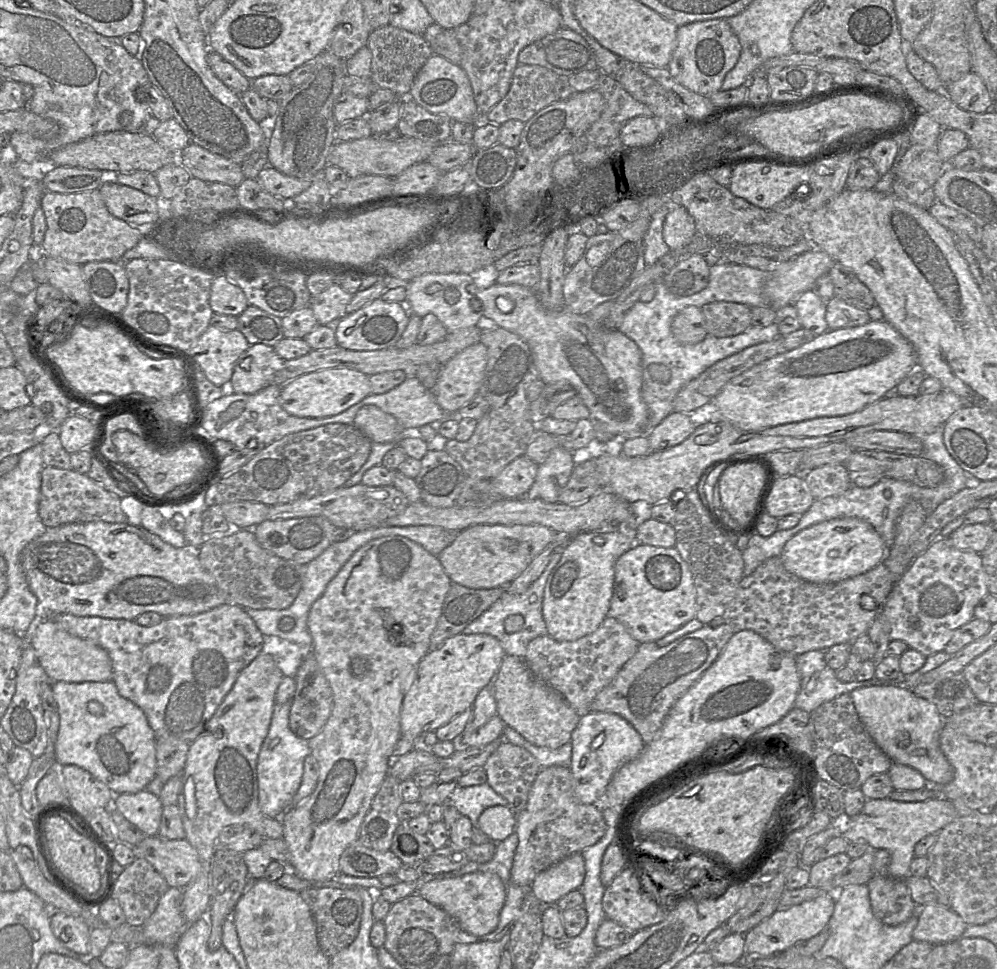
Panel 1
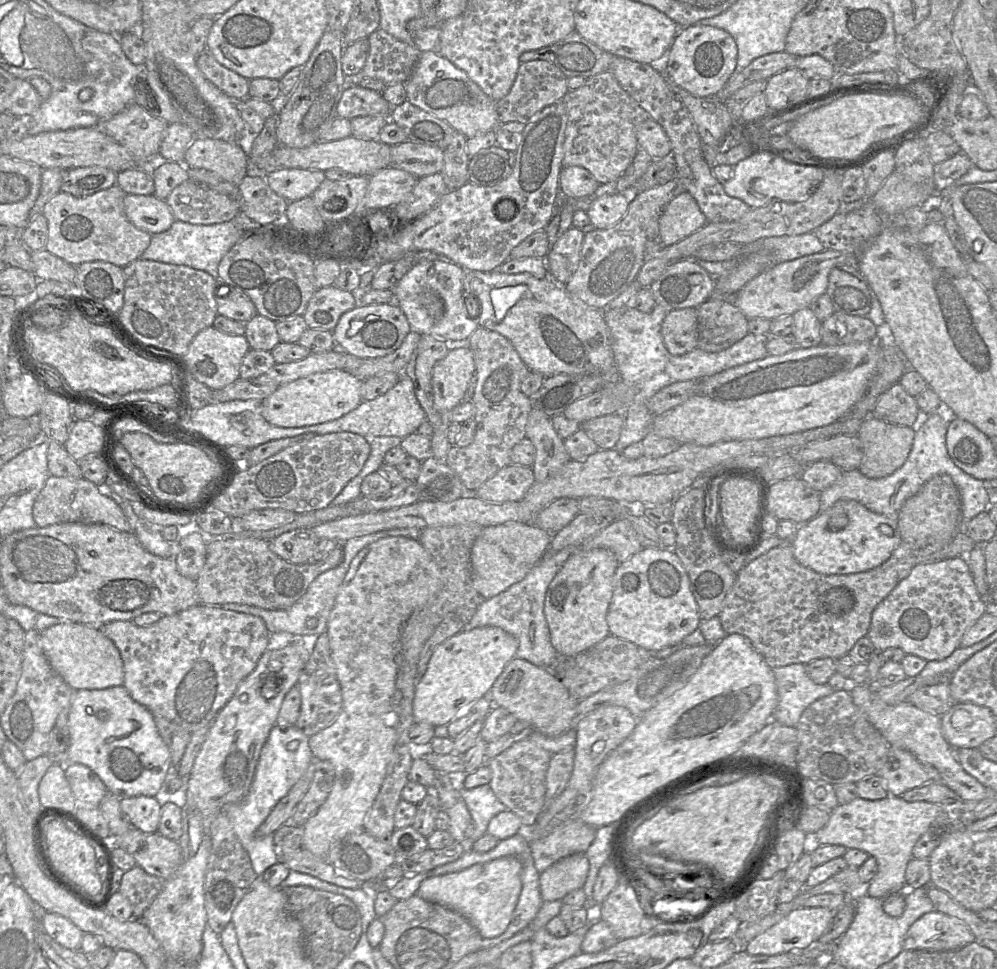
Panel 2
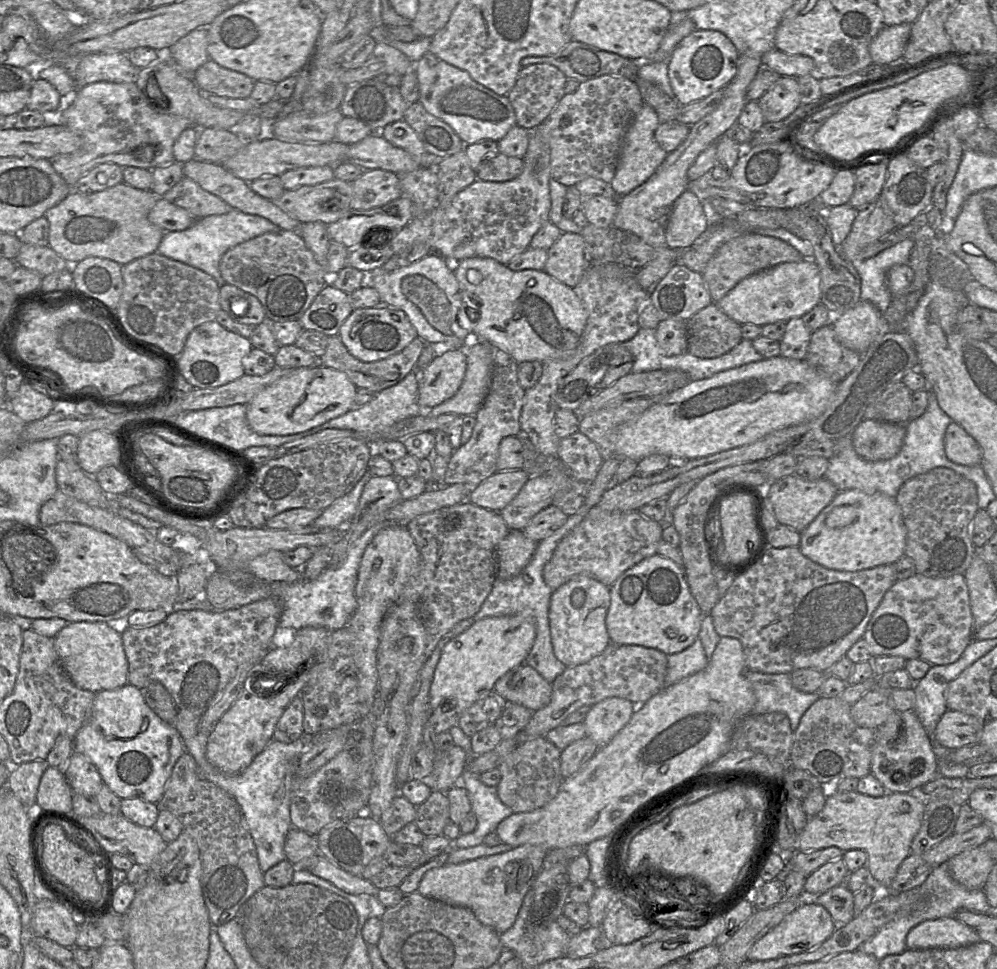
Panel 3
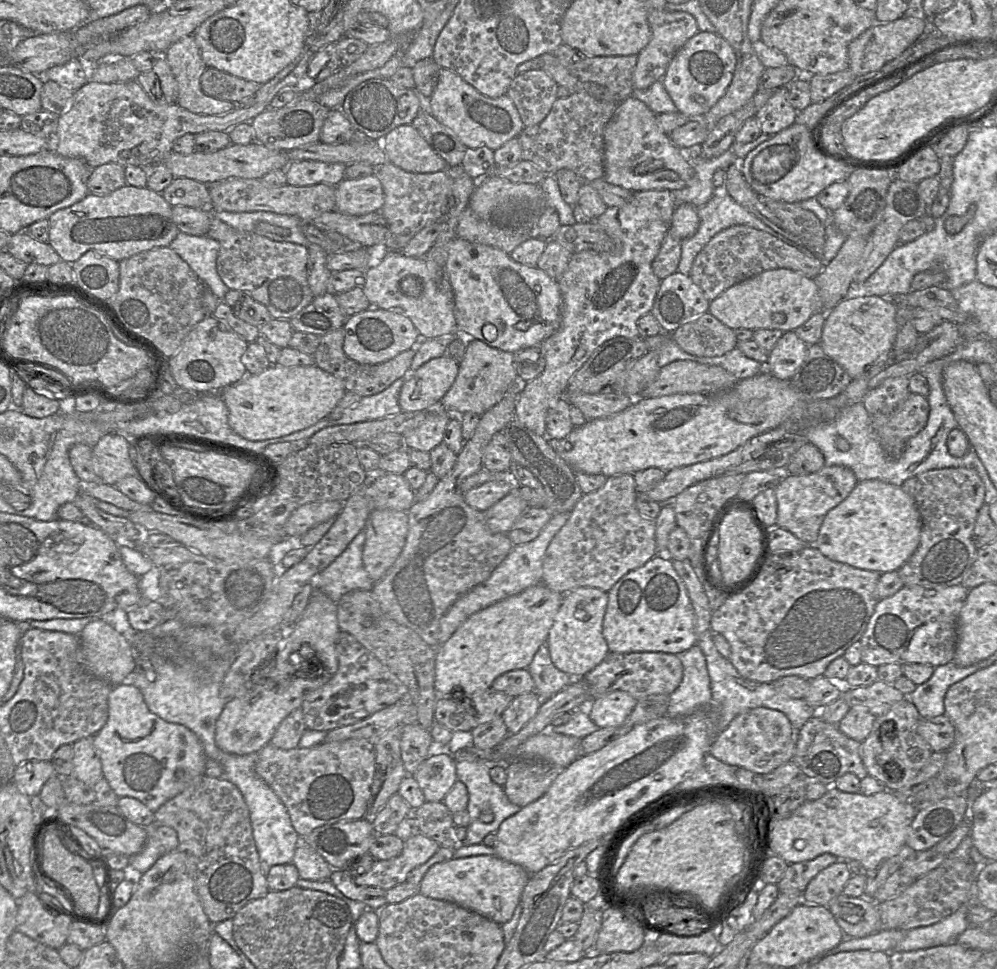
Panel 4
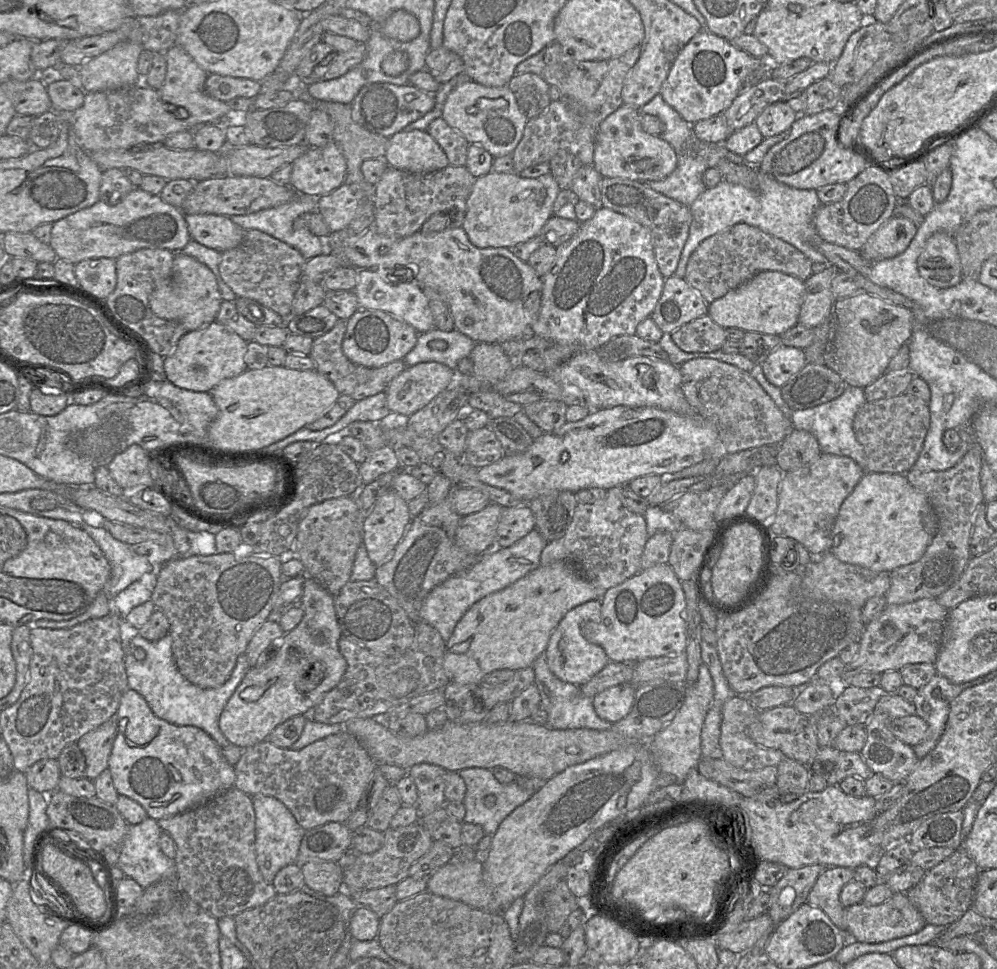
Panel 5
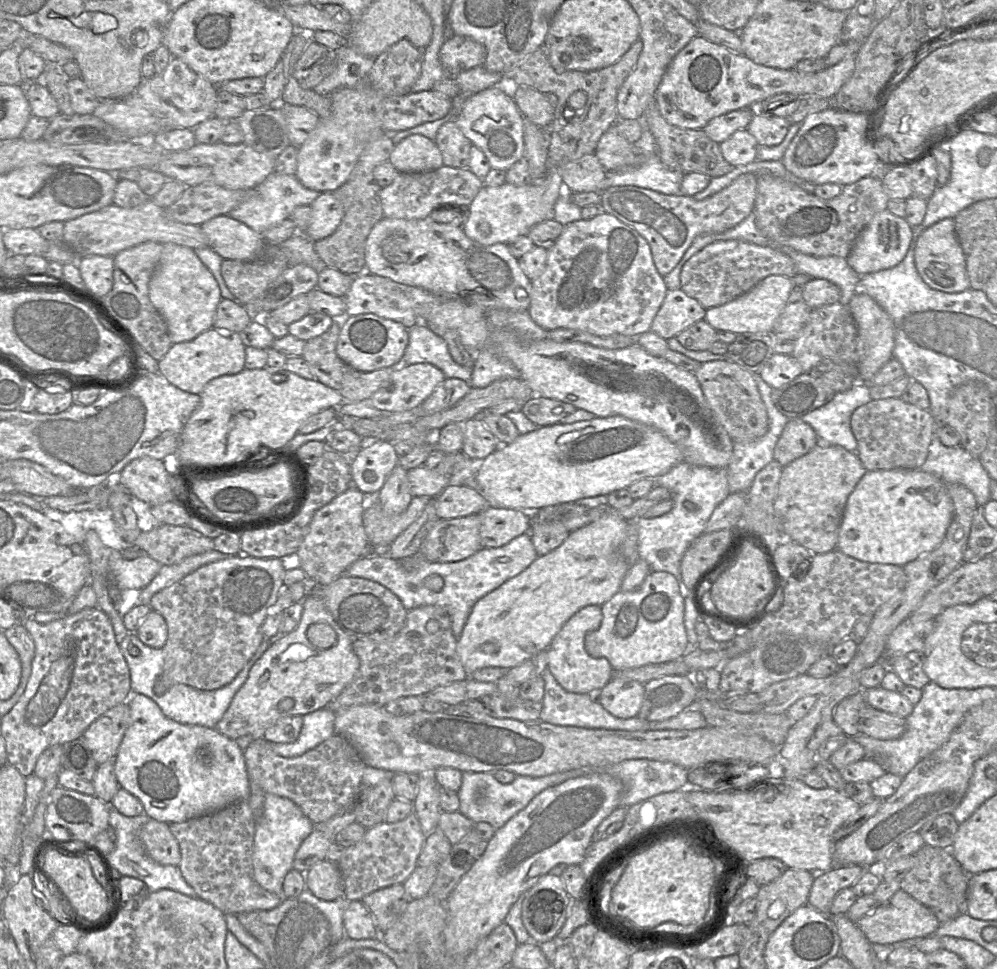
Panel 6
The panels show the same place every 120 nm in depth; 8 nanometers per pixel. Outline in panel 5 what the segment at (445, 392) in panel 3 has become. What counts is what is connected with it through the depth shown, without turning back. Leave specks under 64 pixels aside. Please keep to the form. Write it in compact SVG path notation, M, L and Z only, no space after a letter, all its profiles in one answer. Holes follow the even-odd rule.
M439 362L406 367L385 389L387 407L411 416L425 407L455 379L456 371Z

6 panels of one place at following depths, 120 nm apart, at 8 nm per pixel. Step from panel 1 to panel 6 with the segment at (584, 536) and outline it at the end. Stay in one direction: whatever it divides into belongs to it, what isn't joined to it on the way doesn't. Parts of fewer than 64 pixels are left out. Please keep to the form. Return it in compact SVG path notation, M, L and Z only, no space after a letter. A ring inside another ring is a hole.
M589 605L576 612L561 628L547 649L548 669L563 689L577 694L596 694L614 677L614 669L606 658L594 658L585 650L587 633L600 628L601 606Z

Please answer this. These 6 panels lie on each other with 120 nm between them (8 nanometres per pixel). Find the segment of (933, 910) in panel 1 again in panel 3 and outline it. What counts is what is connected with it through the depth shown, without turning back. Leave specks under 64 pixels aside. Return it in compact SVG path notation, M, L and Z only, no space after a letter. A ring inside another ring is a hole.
M955 917L924 921L912 928L906 938L908 950L957 948L980 942L978 934Z

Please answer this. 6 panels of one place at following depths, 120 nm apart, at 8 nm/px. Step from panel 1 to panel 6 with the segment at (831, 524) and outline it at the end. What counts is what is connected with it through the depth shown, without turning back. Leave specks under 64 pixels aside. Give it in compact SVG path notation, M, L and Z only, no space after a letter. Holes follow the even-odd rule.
M920 468L867 471L847 499L836 550L860 561L903 566L941 544L953 514L946 483L939 477Z

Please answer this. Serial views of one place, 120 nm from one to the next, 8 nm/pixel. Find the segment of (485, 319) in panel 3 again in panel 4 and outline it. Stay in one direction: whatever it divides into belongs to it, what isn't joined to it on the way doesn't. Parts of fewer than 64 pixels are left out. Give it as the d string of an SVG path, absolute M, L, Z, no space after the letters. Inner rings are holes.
M455 237L448 246L446 268L454 294L457 332L468 334L490 347L516 353L538 346L560 327L562 294L558 282L543 270L514 261L504 251Z

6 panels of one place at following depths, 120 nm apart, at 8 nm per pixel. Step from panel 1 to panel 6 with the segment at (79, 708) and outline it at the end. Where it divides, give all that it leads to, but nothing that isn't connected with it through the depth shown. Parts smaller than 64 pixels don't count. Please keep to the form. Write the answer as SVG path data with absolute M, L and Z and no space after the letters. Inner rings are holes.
M132 694L127 700L130 708L130 723L124 733L122 742L115 756L115 775L120 787L136 796L144 806L144 814L154 820L173 823L183 822L190 818L211 814L226 806L241 800L248 800L250 794L249 777L244 759L244 752L235 740L222 735L215 728L202 725L190 725L176 722L166 717L160 707L149 697L143 694Z

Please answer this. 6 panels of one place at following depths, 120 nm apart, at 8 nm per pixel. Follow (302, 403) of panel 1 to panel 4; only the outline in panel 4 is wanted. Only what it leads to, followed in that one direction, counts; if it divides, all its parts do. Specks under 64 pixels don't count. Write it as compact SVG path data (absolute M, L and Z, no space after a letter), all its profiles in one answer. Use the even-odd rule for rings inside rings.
M271 365L259 374L247 375L219 393L229 409L231 429L248 440L262 441L304 430L327 418L346 389L340 379L316 365Z

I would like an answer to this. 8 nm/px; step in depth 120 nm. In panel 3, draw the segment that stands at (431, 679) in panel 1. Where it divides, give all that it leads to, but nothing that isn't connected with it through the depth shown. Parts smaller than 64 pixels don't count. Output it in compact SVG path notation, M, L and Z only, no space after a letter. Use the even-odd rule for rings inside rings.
M522 616L489 617L475 622L469 629L452 638L443 647L429 690L431 710L443 703L454 703L455 710L462 714L481 697L493 691L496 681L513 668L525 663L536 638L536 626L531 618Z

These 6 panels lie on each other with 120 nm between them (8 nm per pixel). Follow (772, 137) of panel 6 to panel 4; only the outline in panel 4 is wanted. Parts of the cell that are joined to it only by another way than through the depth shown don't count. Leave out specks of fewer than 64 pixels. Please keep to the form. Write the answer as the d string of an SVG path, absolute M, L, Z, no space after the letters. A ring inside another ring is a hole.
M787 86L775 89L756 114L763 134L777 134L790 127L798 111L789 102Z

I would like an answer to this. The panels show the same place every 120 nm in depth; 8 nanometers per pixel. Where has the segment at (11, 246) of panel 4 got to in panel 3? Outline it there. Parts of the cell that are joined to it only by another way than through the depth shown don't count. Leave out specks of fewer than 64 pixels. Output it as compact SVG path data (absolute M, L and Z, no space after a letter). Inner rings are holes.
M23 243L14 261L18 266L33 270L41 276L68 268L68 262L48 245Z

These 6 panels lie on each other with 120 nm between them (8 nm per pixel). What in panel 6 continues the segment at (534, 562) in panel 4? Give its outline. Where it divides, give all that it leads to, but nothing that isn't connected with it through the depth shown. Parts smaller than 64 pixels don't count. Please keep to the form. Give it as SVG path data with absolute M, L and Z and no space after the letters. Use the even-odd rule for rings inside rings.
M529 533L522 534L508 544L498 548L482 548L474 555L458 562L432 563L418 551L413 557L400 561L407 568L415 568L422 584L410 587L407 593L399 597L407 611L420 606L439 606L447 610L452 623L452 632L458 640L475 604L488 593L499 588L506 581L525 571L538 557ZM438 575L443 578L444 586L440 591L432 591L424 586L428 576Z

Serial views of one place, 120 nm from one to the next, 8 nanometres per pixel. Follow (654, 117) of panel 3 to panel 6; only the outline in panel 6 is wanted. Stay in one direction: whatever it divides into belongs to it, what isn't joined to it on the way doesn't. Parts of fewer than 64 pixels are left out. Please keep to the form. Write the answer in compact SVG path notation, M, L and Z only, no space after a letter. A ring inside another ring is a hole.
M616 123L603 133L594 154L606 172L637 168L646 162L646 155L619 133Z

